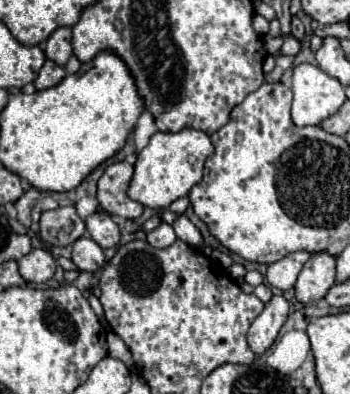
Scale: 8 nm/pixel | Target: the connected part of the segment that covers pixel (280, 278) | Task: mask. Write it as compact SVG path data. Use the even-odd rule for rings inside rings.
M300 250L300 252L292 252L288 256L284 256L282 260L274 262L268 266L268 274L266 274L266 280L270 286L278 288L278 290L290 290L300 274L300 270L304 268L304 264L308 262L310 254Z

